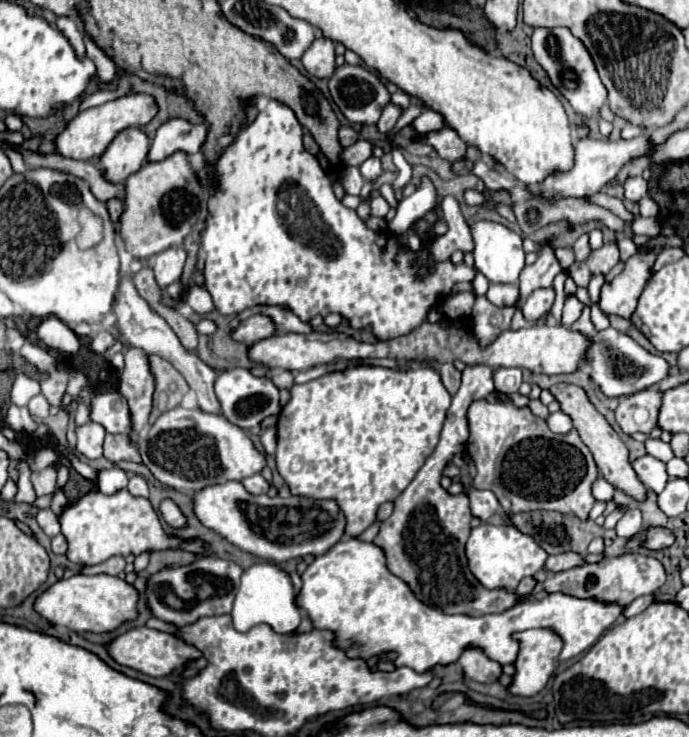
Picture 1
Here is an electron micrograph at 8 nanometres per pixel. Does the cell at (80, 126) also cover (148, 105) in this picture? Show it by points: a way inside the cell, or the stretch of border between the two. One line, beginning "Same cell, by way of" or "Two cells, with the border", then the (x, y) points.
Same cell, by way of (114, 109)

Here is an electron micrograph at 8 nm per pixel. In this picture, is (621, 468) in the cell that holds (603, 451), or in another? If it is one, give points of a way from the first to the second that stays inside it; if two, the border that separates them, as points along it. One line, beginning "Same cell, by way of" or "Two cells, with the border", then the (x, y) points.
Same cell, by way of (610, 460)

